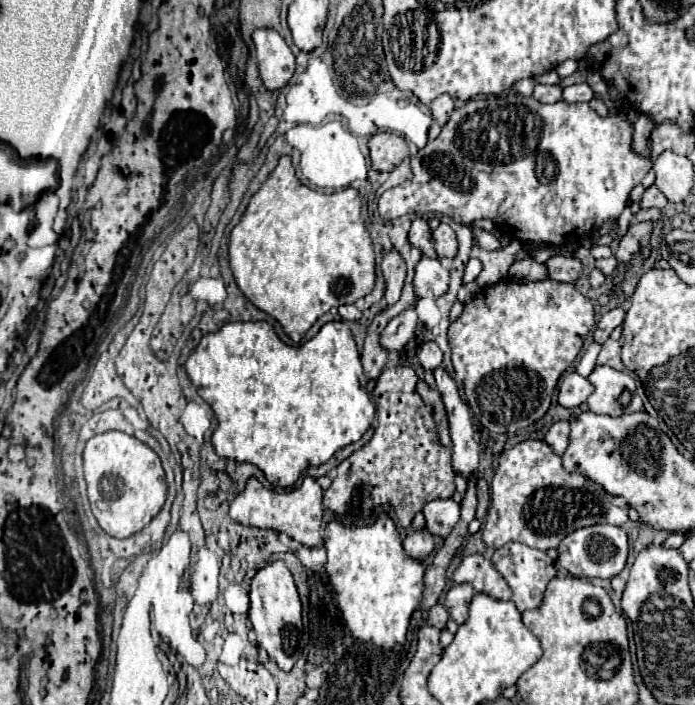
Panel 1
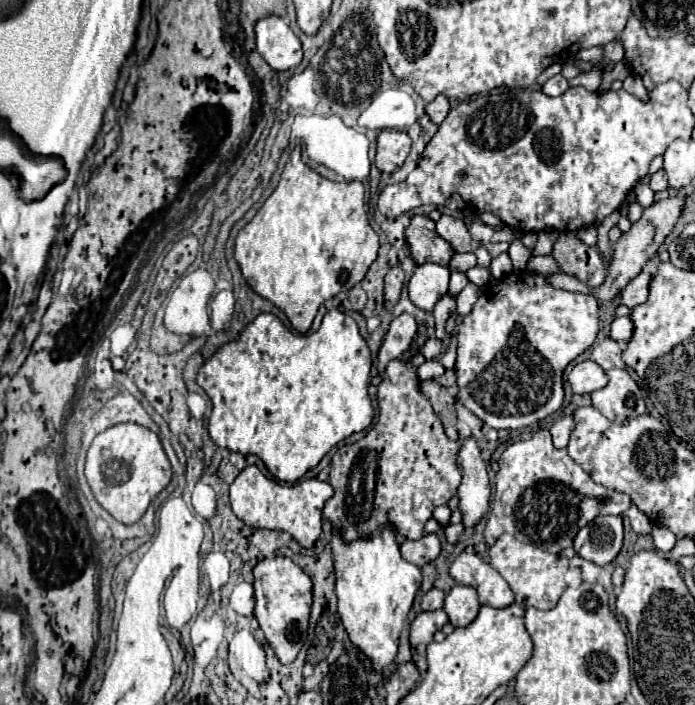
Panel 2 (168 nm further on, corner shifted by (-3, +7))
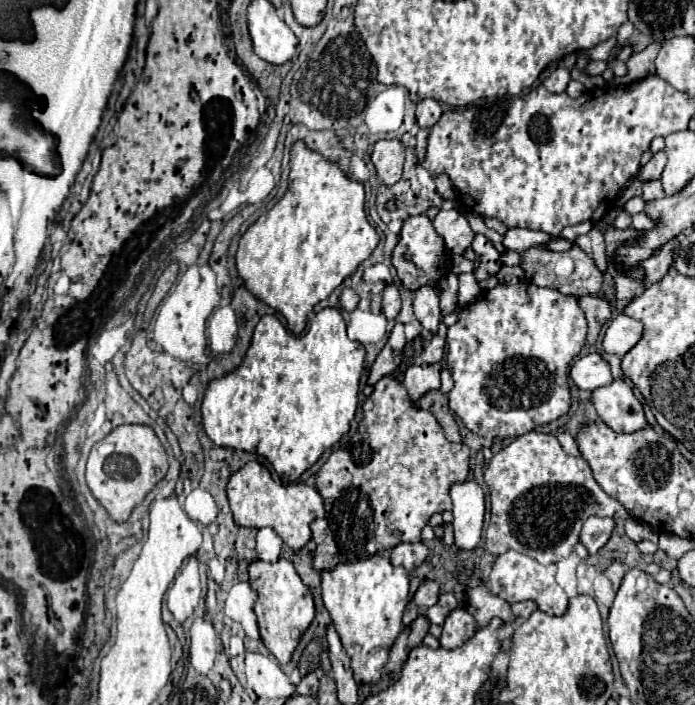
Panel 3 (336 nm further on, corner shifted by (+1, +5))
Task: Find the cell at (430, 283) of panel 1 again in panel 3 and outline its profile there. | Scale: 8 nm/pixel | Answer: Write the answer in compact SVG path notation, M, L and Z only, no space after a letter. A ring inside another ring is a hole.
M420 286L418 290L414 290L414 316L430 332L438 330L438 324L442 318L438 302L440 302L440 296L438 296L436 288Z

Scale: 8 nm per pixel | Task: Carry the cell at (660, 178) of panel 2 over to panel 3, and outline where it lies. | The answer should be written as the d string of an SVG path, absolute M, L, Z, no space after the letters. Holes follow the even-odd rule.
M656 152L656 154L652 156L652 160L640 168L640 172L638 172L640 182L660 180L660 174L662 174L662 170L664 170L664 164L666 164L666 154L664 154L664 152Z

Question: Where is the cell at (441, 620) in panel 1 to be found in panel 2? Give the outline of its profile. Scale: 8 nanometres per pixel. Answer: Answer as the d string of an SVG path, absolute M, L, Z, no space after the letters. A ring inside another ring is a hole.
M432 588L422 598L422 610L436 610L444 606L444 592L438 588Z

